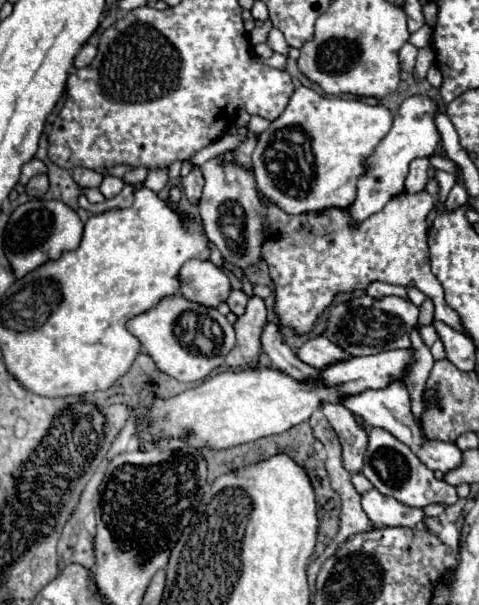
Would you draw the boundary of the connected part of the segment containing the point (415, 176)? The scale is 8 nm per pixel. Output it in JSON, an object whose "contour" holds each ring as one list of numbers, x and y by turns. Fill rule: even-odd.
{"contour":[[427,156,415,158,409,164,409,174,407,174,407,180,405,180,405,192,415,194,415,192,421,192,425,188,425,180,429,178,427,176,427,166,429,166,429,158]]}

